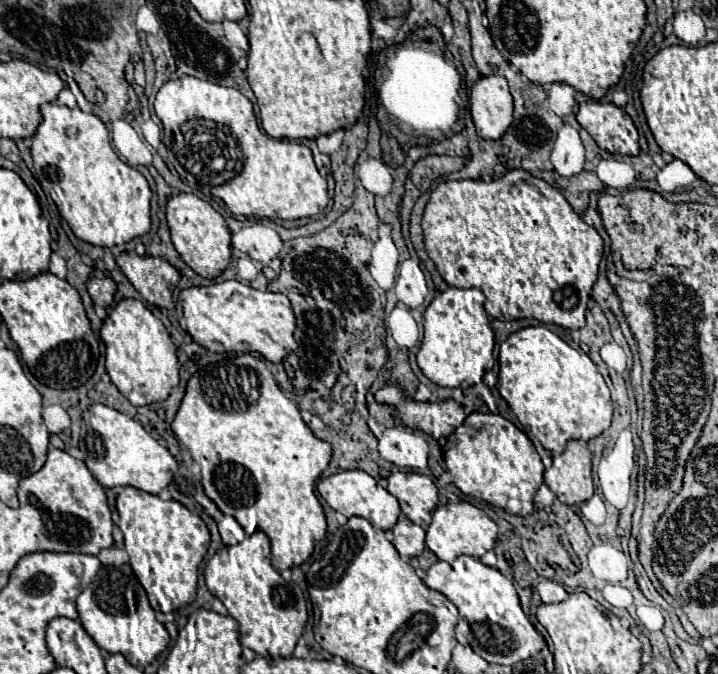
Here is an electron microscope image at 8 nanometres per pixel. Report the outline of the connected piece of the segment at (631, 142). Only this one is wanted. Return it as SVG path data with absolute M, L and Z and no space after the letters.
M585 101L577 113L579 125L595 143L613 155L639 155L639 135L631 117L613 103Z

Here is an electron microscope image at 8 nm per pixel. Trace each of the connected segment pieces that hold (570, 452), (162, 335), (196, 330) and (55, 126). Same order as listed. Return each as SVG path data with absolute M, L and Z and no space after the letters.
M569 441L563 453L553 455L553 465L545 469L547 487L565 505L581 505L593 495L591 451L583 441Z
M121 299L107 315L101 327L105 343L105 367L113 385L125 395L131 405L141 407L169 397L173 387L179 385L179 361L175 345L163 323L137 299Z
M223 281L209 287L183 289L179 293L179 301L183 307L183 331L209 351L257 351L267 361L281 363L297 347L293 339L295 315L283 293L257 291L239 281Z
M45 103L41 113L43 123L37 127L31 145L35 177L55 201L71 231L99 247L123 245L133 237L145 235L151 229L149 183L137 169L117 157L105 123L93 113L57 103Z

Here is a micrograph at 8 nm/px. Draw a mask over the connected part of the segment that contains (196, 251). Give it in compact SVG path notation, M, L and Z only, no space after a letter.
M179 193L171 197L167 203L167 225L177 253L197 275L215 279L227 269L231 259L231 231L221 213L217 213L207 201L193 193Z

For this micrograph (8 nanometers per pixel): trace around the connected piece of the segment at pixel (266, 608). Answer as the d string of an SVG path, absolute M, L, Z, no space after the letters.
M255 531L245 541L223 547L205 567L207 589L239 621L239 641L261 657L291 657L307 623L307 601L299 585L287 583L271 565L270 540L263 531Z

